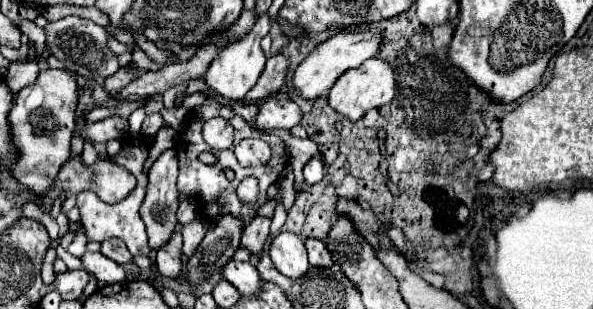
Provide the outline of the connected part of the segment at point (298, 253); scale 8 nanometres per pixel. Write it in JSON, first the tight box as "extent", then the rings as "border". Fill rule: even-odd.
{"extent":[270,231,308,279],"border":[[[282,231],[272,243],[270,243],[270,257],[276,265],[276,269],[292,279],[302,277],[308,271],[308,255],[306,247],[302,243],[302,237],[296,233]]]}

